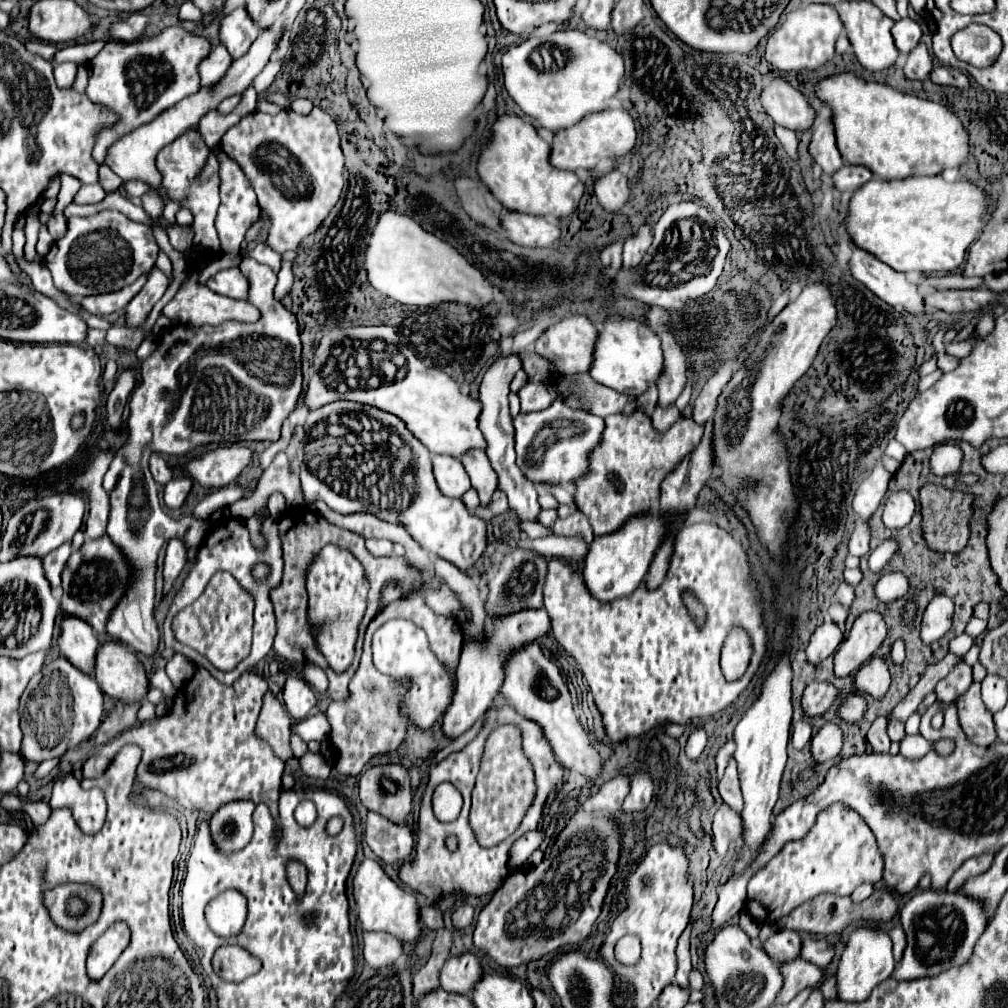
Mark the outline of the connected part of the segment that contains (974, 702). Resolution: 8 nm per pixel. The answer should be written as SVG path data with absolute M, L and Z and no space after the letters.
M972 683L972 687L958 699L956 707L960 717L960 727L974 745L986 747L998 741L992 723L992 713L986 709L986 705L980 699L980 683Z

